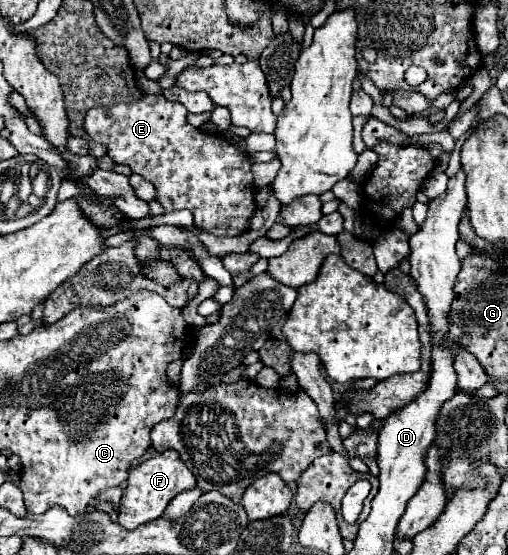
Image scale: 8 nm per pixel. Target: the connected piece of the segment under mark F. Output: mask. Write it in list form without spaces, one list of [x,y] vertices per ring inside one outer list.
[[[165,450],[163,454],[157,454],[157,456],[149,458],[149,460],[145,460],[137,468],[131,468],[127,484],[129,486],[127,486],[125,494],[123,494],[123,502],[121,502],[121,508],[119,508],[119,520],[117,522],[127,530],[135,530],[141,524],[157,520],[163,514],[163,510],[167,508],[167,504],[177,494],[181,494],[183,490],[193,488],[195,486],[195,476],[181,462],[177,452]]]

